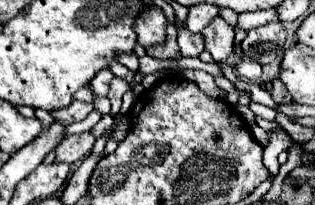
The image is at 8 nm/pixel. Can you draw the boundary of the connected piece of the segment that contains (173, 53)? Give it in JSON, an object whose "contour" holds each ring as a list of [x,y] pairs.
{"contour":[[[169,22],[169,28],[167,28],[167,44],[165,46],[159,46],[159,48],[151,48],[147,50],[149,56],[155,56],[155,58],[179,58],[179,50],[177,50],[177,40],[175,40],[175,26]]]}

